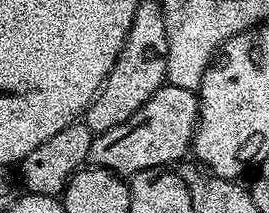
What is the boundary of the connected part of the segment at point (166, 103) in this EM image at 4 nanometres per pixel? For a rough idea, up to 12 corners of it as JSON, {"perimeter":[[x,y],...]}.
{"perimeter":[[165,85],[93,138],[88,163],[131,177],[179,164],[197,92]]}

